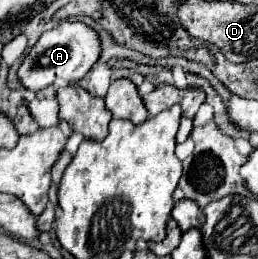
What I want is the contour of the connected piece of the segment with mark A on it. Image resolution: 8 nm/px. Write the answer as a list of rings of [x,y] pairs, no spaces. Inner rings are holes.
[[[62,22],[58,28],[44,32],[38,38],[38,42],[30,48],[30,52],[24,56],[18,68],[18,80],[24,88],[34,92],[54,84],[56,78],[74,82],[90,72],[98,56],[100,56],[100,40],[92,28],[88,28],[82,22]]]

